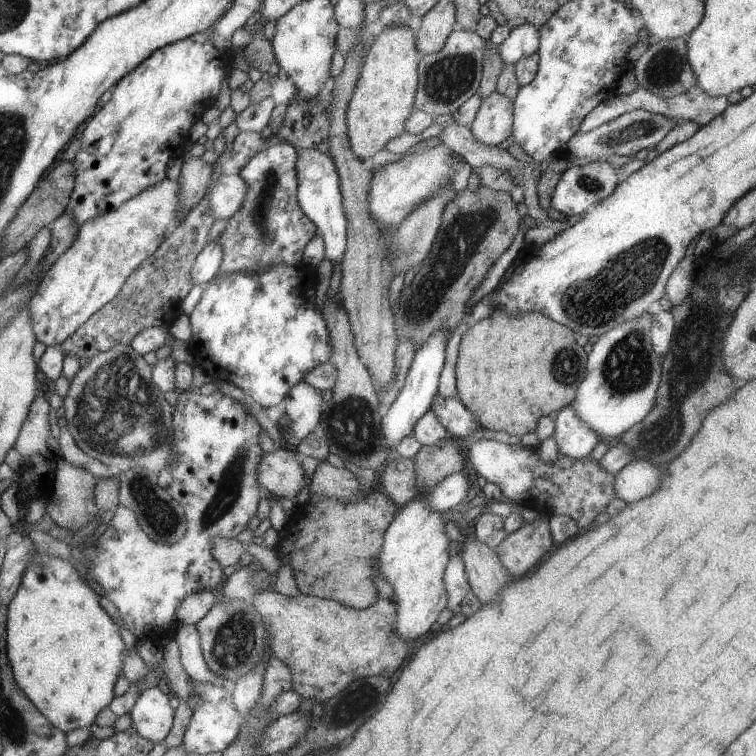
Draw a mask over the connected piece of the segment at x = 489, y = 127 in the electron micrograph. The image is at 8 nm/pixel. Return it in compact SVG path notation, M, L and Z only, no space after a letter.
M493 92L483 98L468 126L473 138L485 146L500 146L512 133L513 102L507 95Z

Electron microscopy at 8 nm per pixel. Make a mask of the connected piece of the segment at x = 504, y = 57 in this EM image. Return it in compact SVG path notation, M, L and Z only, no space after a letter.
M524 23L510 29L507 38L497 45L497 52L499 52L502 64L514 64L514 62L517 62L517 59L536 52L538 42L538 27Z

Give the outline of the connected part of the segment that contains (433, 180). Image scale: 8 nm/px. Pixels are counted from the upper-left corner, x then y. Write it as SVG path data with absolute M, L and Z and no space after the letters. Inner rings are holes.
M440 142L433 148L423 150L421 154L409 152L407 156L389 164L380 166L372 174L371 188L369 189L369 214L377 218L383 226L396 227L421 202L427 202L437 194L437 190L451 189L460 192L466 188L466 180L472 167L461 159L453 150L443 146Z

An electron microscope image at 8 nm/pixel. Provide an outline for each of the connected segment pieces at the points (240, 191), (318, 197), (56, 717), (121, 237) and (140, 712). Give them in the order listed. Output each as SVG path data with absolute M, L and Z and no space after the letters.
M239 174L221 175L209 186L205 194L207 212L213 221L228 219L233 216L243 202L243 196L247 192L247 182L241 180Z
M317 150L297 156L296 177L299 188L296 196L299 204L306 215L316 224L317 234L324 242L324 258L329 260L332 266L341 264L343 250L346 242L346 218L342 209L339 176L333 161L328 154Z
M42 551L41 555L35 554L35 560L27 568L25 572L25 578L19 588L17 596L12 600L8 606L8 655L10 658L11 666L17 684L23 689L23 692L35 703L35 706L57 727L63 732L71 733L74 730L91 727L95 722L99 712L105 707L111 704L111 700L115 698L115 682L119 678L120 674L123 674L121 669L123 668L123 658L125 654L125 642L121 638L121 628L113 622L113 618L105 612L105 608L101 606L101 596L98 596L95 585L90 579L86 579L85 576L77 572L74 564L71 560L65 560L59 556L52 556L51 554Z
M164 178L129 198L121 208L83 224L73 246L53 264L29 306L37 338L47 347L62 345L84 322L121 292L129 274L149 258L177 218L180 183Z
M161 685L139 693L128 713L137 734L149 739L149 742L160 744L168 738L174 713L169 699L170 694Z

